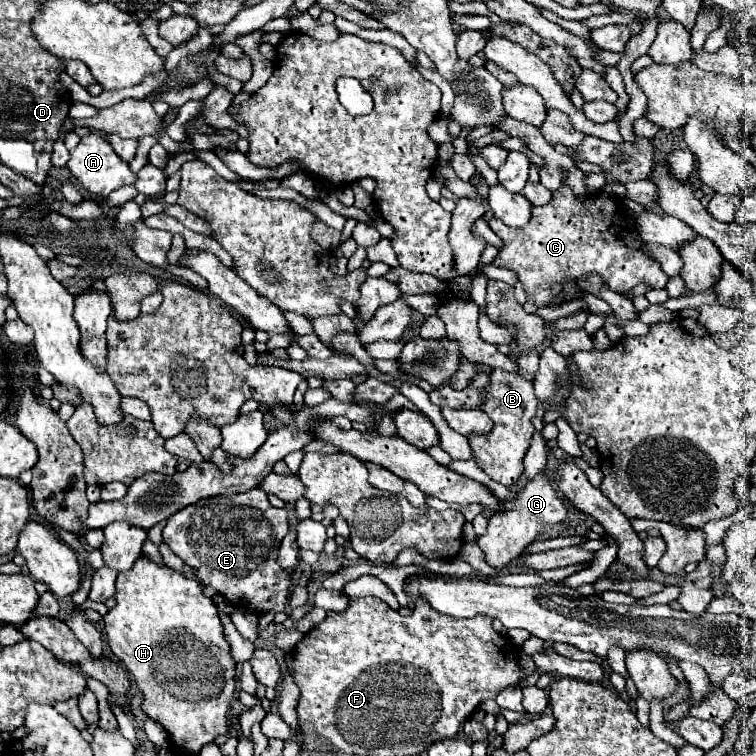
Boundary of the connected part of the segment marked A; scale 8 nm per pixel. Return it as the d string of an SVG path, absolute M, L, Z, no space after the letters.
M91 131L89 135L81 137L81 143L71 151L71 159L67 161L67 167L71 171L71 177L75 177L83 189L87 189L91 195L105 199L111 191L123 187L123 185L133 185L135 183L135 173L131 171L129 163L125 163L117 153L111 149L111 143L105 139L105 135Z

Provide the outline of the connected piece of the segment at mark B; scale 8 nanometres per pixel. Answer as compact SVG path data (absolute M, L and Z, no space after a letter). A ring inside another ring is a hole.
M495 369L491 373L491 385L487 389L487 401L483 403L483 411L491 417L493 429L489 437L471 435L469 445L475 455L477 465L495 481L511 487L523 473L523 453L527 451L529 439L535 433L531 419L535 417L539 399L535 397L533 383L523 379L517 373L507 373L503 369Z

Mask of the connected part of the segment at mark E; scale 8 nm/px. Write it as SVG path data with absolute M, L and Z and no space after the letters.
M251 489L247 493L237 493L237 495L209 497L207 501L199 501L187 509L181 509L179 513L167 519L167 525L163 529L163 541L177 557L183 559L183 563L191 565L197 571L197 575L205 585L225 595L231 605L245 605L255 613L267 613L267 611L279 613L287 611L287 595L291 585L287 579L289 571L283 571L277 565L277 551L287 531L289 531L287 509L273 507L267 501L263 489Z

